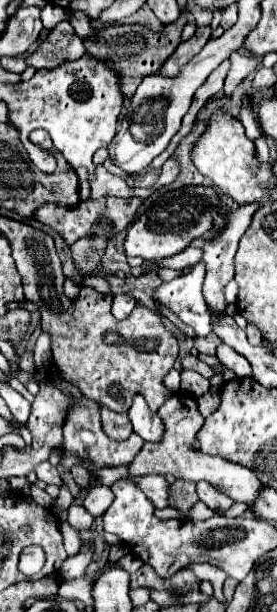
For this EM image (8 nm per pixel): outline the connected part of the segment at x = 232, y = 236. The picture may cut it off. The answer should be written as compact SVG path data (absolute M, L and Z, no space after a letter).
M238 207L236 211L232 211L228 215L228 223L222 231L218 231L218 235L214 235L214 239L208 239L206 245L202 247L204 255L202 261L206 265L206 277L204 277L204 297L206 303L210 307L210 313L214 319L218 319L220 315L226 315L226 299L224 299L224 287L228 281L234 279L234 255L238 249L238 239L242 237L242 231L246 231L246 227L250 227L250 219L254 215L258 207Z

